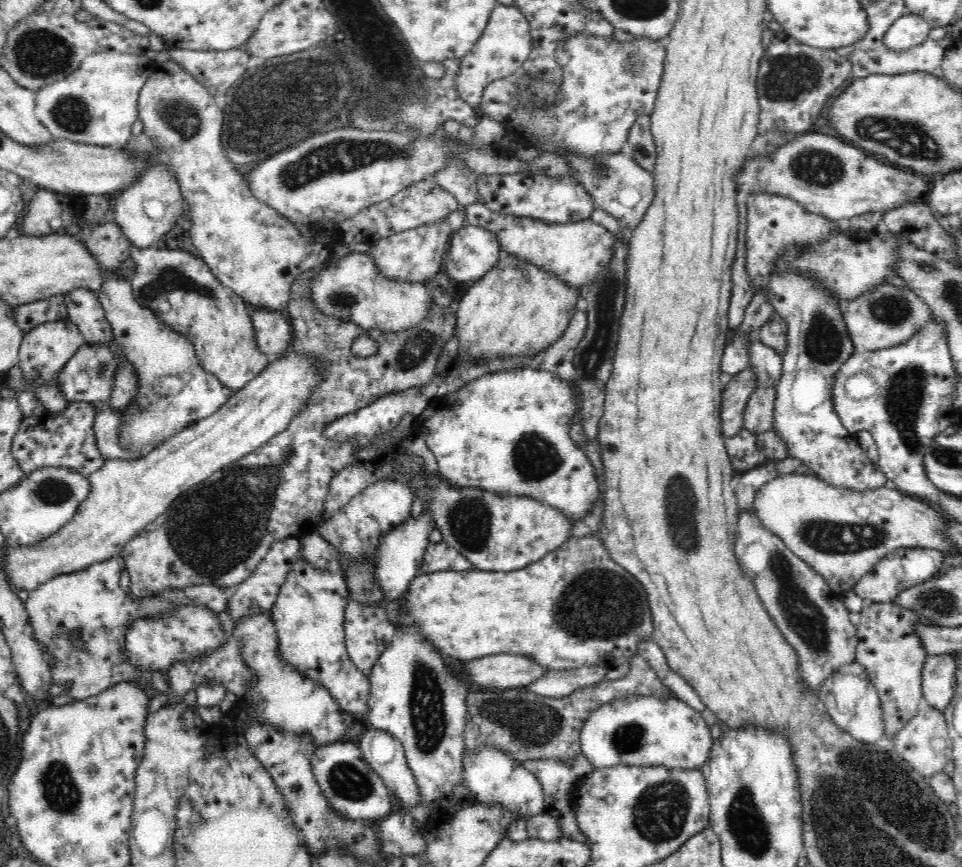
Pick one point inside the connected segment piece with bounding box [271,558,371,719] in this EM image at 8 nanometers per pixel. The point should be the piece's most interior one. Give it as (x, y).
(309, 613)

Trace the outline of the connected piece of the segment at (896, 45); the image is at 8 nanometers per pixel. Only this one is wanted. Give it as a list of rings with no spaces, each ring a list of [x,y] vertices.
[[[905,12],[886,32],[886,47],[895,51],[908,50],[926,41],[931,30],[923,16]]]

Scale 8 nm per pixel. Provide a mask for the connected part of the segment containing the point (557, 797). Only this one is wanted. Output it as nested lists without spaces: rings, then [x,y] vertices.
[[[580,752],[574,760],[525,760],[524,768],[538,778],[544,791],[544,814],[555,818],[561,828],[561,837],[568,840],[585,842],[586,837],[580,832],[575,817],[575,798],[573,797],[574,785],[589,775],[594,769],[591,762]]]

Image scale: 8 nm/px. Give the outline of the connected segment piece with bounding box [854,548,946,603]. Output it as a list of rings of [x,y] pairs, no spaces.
[[[899,548],[884,556],[870,572],[862,576],[854,590],[858,596],[870,598],[874,603],[893,602],[899,592],[929,581],[942,566],[945,555],[933,548]]]

